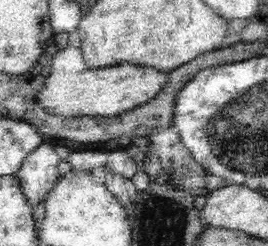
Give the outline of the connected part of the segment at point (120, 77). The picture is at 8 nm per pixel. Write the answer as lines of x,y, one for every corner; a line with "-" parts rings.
68,46
54,54
52,76
44,84
42,92
38,92
38,104
54,116
62,118
84,118
84,116
98,116
98,118
114,118
136,106
154,98
170,80
172,72
158,72
152,66
108,66
104,70
90,70
82,56
82,48

